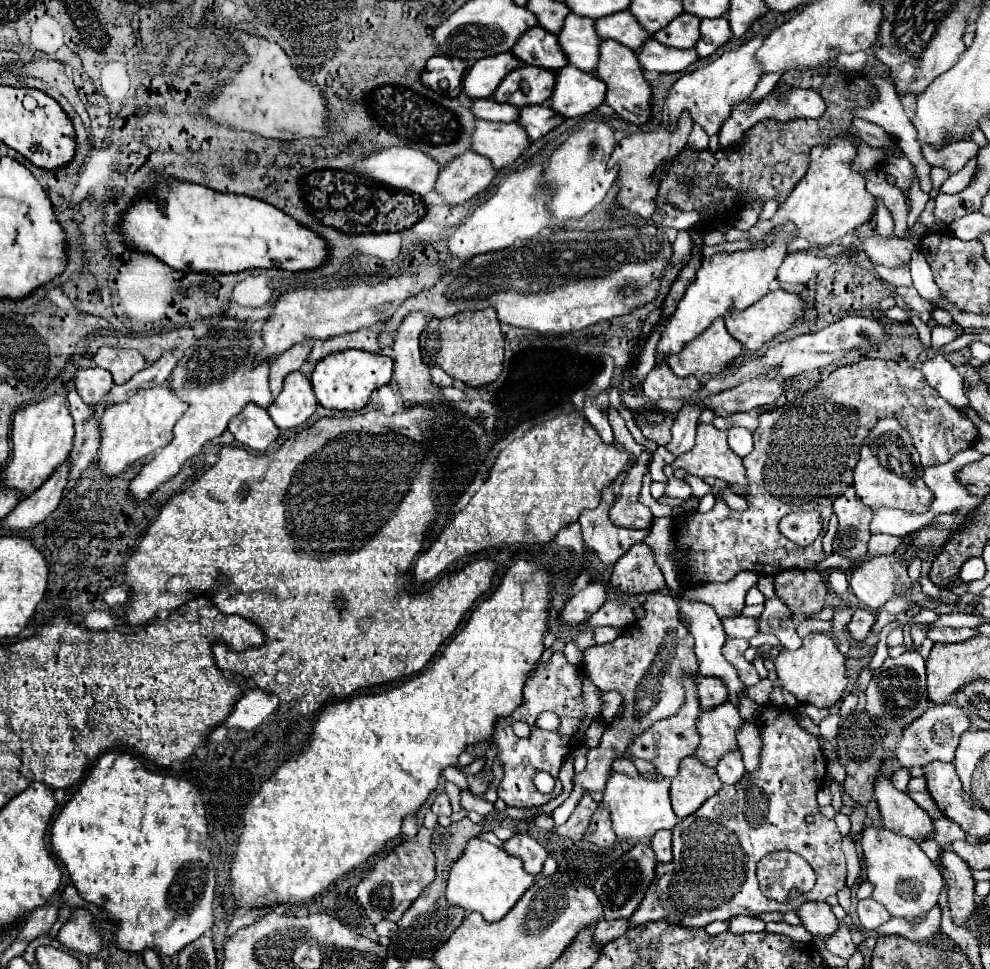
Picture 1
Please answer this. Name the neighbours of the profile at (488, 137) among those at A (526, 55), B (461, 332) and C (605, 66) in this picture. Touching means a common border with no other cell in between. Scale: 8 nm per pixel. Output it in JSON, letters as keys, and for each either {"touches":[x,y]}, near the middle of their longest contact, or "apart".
{"A":"apart","B":"apart","C":"apart"}

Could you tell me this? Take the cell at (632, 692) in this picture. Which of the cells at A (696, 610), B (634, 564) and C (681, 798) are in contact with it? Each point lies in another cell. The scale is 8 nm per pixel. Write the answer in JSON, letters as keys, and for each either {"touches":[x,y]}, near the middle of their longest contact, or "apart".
{"A":{"touches":[694,648]},"B":{"touches":[657,590]},"C":"apart"}

